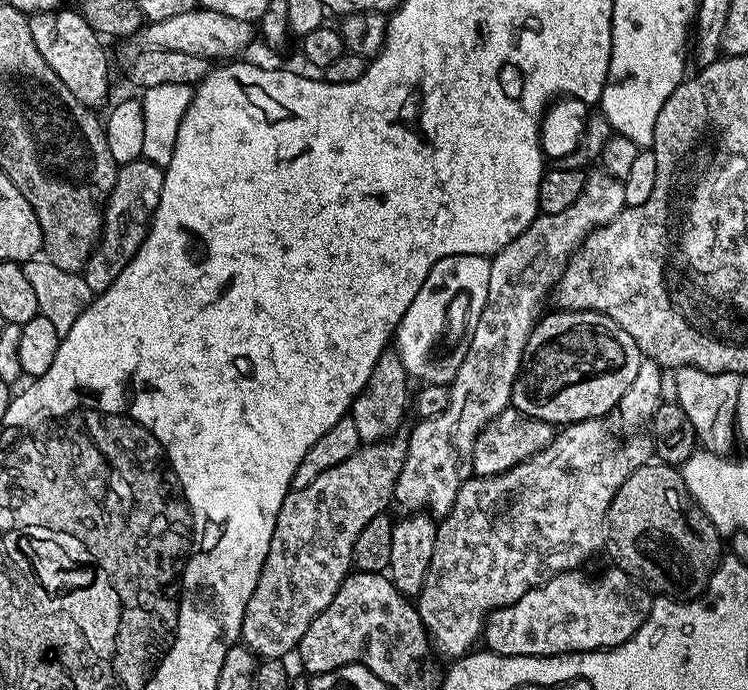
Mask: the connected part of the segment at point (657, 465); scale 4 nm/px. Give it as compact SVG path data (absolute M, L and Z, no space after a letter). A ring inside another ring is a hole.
M645 462L622 482L608 507L606 553L615 567L647 586L653 593L673 598L703 596L710 578L720 567L722 534L696 504L684 486L683 475L675 467L661 462Z

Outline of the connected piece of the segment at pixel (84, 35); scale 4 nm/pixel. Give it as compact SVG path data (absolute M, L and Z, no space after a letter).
M61 6L31 13L28 25L30 34L34 34L34 46L38 46L38 54L42 54L42 58L46 58L46 66L50 66L50 70L62 78L62 86L66 86L66 90L70 90L70 94L74 94L74 98L78 98L78 102L87 108L100 110L108 100L108 56L104 53L105 41L88 25L86 18L79 11L72 9L71 12L67 6Z

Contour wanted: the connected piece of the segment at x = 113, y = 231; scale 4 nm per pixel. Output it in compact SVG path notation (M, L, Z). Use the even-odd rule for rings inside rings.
M141 158L117 167L116 181L108 195L108 203L104 206L104 226L100 229L100 238L82 269L86 286L90 286L93 294L105 292L118 278L118 274L126 270L142 246L148 227L156 216L163 185L164 169L149 160Z

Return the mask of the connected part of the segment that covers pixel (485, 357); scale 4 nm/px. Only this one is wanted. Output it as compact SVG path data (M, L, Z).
M603 170L592 171L587 173L582 194L578 194L578 202L574 202L574 206L562 210L562 214L537 215L536 220L530 222L526 231L518 234L518 238L514 238L514 242L510 242L501 252L491 257L490 286L483 295L484 306L479 309L477 316L480 317L472 328L468 349L465 350L464 357L456 368L456 376L454 372L451 377L448 405L442 409L439 416L420 420L417 428L412 433L407 433L406 458L392 495L395 507L400 507L401 513L420 514L427 510L436 518L447 516L448 511L454 506L454 498L458 498L458 490L473 475L472 451L478 434L512 403L512 387L520 373L520 366L524 363L524 347L542 315L540 303L549 299L568 261L584 240L603 224L609 224L619 212L624 211L626 207L624 181Z

